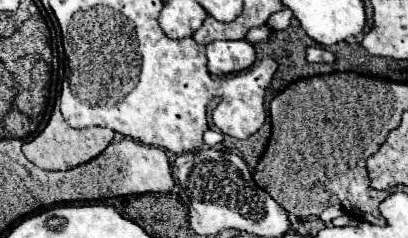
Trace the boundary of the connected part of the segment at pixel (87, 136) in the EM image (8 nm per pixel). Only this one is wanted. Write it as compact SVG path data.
M54 109L46 129L32 141L24 143L22 151L28 161L38 165L40 169L50 169L50 171L66 171L76 165L82 165L94 157L98 157L114 139L114 131L104 129L104 127L88 127L88 129L72 129L60 115L58 109Z

